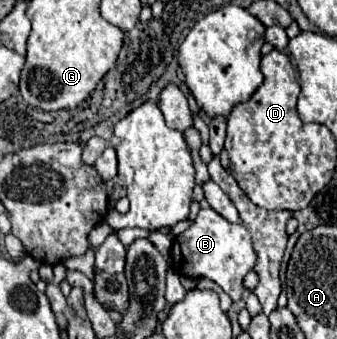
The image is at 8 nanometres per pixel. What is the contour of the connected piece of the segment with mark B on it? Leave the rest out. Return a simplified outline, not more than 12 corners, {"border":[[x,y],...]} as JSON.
{"border":[[210,207],[174,237],[172,269],[240,301],[246,227]]}

